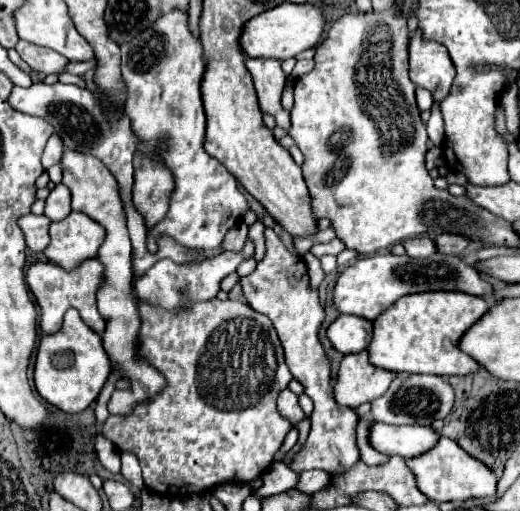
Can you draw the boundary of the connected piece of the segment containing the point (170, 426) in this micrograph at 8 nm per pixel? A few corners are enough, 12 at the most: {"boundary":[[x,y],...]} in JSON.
{"boundary":[[138,298],[162,394],[100,428],[158,494],[250,482],[292,430],[270,318]]}

